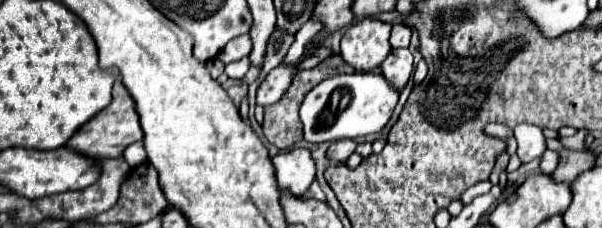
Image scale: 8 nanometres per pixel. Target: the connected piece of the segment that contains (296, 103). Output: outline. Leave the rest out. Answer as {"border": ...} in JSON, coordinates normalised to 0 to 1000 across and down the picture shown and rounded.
{"border":[[[550,246],[550,254],[543,254],[540,272],[533,272],[530,289],[517,298],[517,307],[500,307],[500,316],[487,342],[487,368],[480,377],[480,395],[473,404],[473,421],[470,421],[460,456],[440,474],[437,588],[440,588],[440,605],[444,605],[447,632],[453,632],[453,640],[460,640],[460,649],[480,649],[480,640],[487,640],[490,623],[503,614],[503,544],[500,544],[500,518],[497,518],[500,447],[503,447],[503,430],[507,430],[507,412],[510,412],[513,395],[520,395],[533,351],[553,333],[556,316],[563,316],[563,325],[583,325],[586,298],[583,298],[580,281],[573,281],[573,263],[570,263],[566,246]]]}

